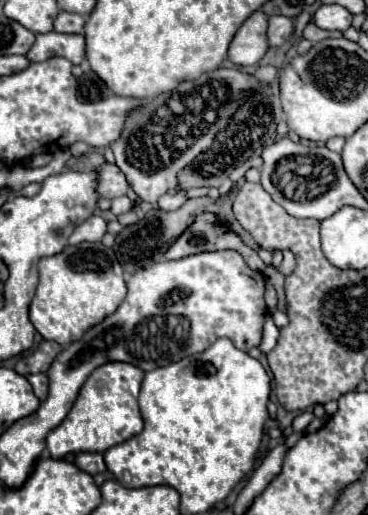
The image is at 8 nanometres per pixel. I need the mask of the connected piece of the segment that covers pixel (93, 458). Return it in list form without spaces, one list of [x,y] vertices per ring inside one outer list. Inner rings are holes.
[[[78,453],[76,459],[74,459],[74,465],[80,467],[82,471],[90,473],[90,475],[96,475],[96,473],[106,471],[102,453]]]

